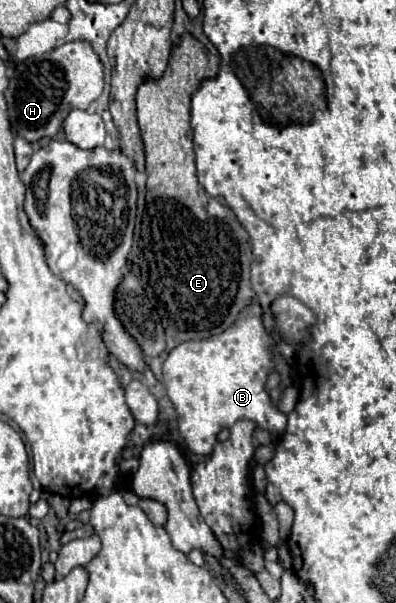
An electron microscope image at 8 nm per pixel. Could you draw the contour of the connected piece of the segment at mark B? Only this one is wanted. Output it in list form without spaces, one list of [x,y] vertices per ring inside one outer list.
[[[292,296],[278,298],[270,310],[280,333],[277,340],[264,328],[262,308],[254,302],[240,314],[236,324],[220,336],[184,342],[168,354],[164,362],[164,386],[176,410],[180,438],[192,454],[208,456],[218,442],[216,434],[222,428],[232,428],[236,420],[254,420],[260,428],[272,434],[284,432],[286,416],[270,402],[270,396],[264,390],[266,378],[274,370],[274,362],[270,358],[280,353],[284,357],[293,357],[300,343],[310,337],[306,326],[314,322],[314,314]]]

